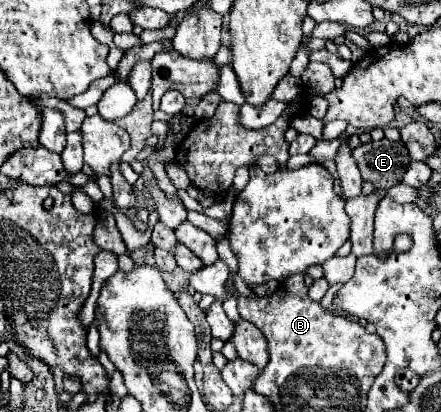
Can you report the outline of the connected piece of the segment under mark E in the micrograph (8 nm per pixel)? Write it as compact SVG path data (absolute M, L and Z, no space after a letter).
M382 138L380 142L368 142L354 148L354 158L358 162L358 168L362 172L362 180L370 180L374 188L392 188L398 184L410 164L410 154L402 142L392 142L388 138Z

